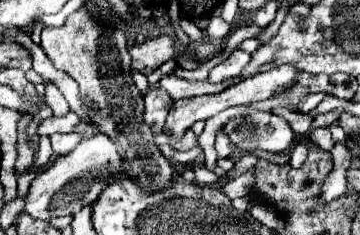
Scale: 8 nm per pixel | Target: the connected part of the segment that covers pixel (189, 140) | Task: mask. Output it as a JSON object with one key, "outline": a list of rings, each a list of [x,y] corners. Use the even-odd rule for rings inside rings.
{"outline":[[[189,129],[181,139],[176,139],[173,147],[179,151],[188,151],[192,149],[195,143],[197,143],[197,137],[195,137],[195,133],[193,133],[193,130]]]}

